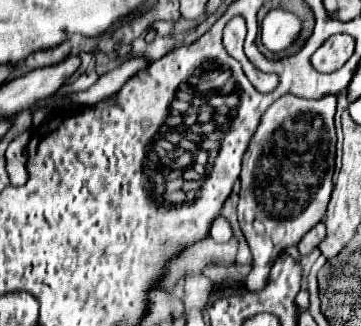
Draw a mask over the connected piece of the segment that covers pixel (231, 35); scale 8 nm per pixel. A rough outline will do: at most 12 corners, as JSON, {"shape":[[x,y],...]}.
{"shape":[[234,17],[224,27],[224,49],[240,61],[248,79],[254,65],[244,55],[246,25]]}

